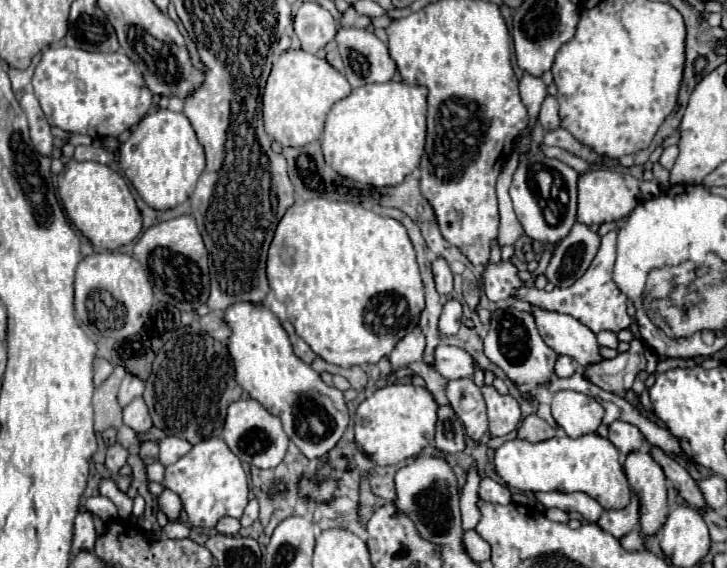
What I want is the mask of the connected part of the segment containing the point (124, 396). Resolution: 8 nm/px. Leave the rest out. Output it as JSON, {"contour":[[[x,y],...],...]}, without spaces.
{"contour":[[[127,373],[121,387],[119,387],[119,395],[117,395],[121,407],[129,405],[135,397],[141,397],[141,395],[143,395],[143,379]]]}

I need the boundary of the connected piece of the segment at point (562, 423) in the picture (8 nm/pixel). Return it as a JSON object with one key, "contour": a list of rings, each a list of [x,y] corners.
{"contour":[[[557,391],[551,411],[557,425],[573,439],[595,433],[605,413],[593,397],[577,391]]]}

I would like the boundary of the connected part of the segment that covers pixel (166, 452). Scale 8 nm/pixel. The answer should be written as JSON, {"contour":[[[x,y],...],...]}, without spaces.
{"contour":[[[167,437],[159,443],[161,447],[161,455],[159,455],[159,461],[167,467],[171,463],[175,463],[179,457],[183,457],[185,453],[191,451],[191,443],[189,441],[183,441],[183,439],[177,439],[177,437]]]}

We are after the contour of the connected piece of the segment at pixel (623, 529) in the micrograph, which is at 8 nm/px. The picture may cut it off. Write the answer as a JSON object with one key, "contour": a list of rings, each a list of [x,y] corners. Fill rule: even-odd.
{"contour":[[[637,495],[631,497],[631,503],[621,511],[603,511],[599,517],[599,527],[611,533],[615,539],[623,539],[627,533],[637,529],[639,523],[639,499]]]}

